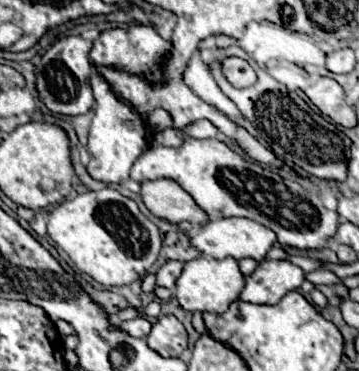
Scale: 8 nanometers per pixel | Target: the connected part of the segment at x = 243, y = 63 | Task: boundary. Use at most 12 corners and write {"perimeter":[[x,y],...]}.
{"perimeter":[[229,56],[221,60],[225,78],[235,88],[253,86],[255,70],[247,60]]}

